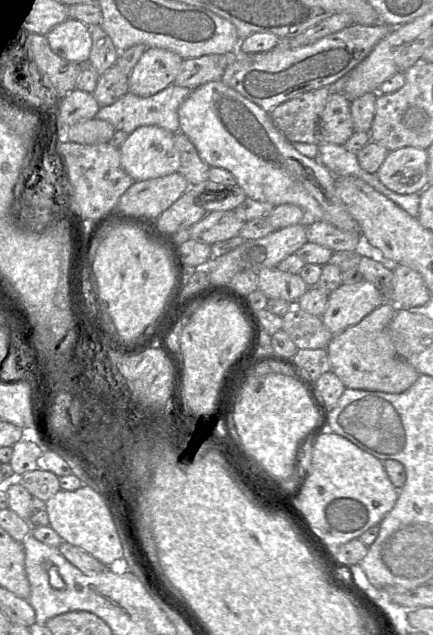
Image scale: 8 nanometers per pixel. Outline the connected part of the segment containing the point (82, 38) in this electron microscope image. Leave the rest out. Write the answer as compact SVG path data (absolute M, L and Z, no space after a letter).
M67 18L47 36L52 52L69 63L82 64L88 61L91 52L91 34L84 23Z

